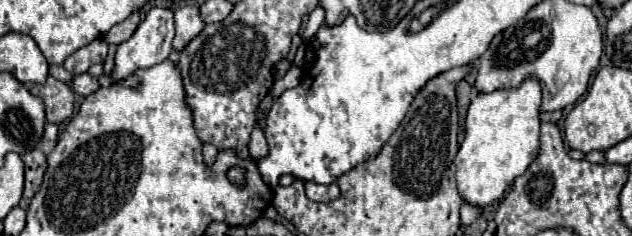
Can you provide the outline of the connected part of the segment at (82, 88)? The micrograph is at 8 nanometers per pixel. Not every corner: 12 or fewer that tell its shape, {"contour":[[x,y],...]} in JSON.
{"contour":[[88,72],[74,76],[72,88],[80,96],[96,92],[98,80]]}

